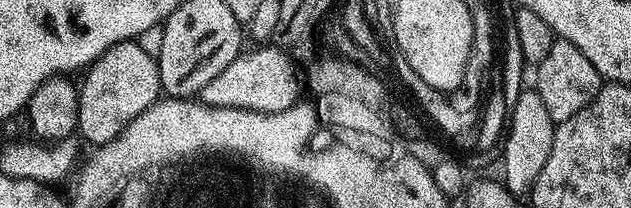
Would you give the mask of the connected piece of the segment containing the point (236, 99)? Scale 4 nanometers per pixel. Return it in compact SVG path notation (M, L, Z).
M255 46L252 52L244 51L217 78L205 82L197 94L198 99L208 106L222 108L248 108L254 112L280 112L292 108L300 99L301 76L295 73L295 64L284 49L274 46Z

